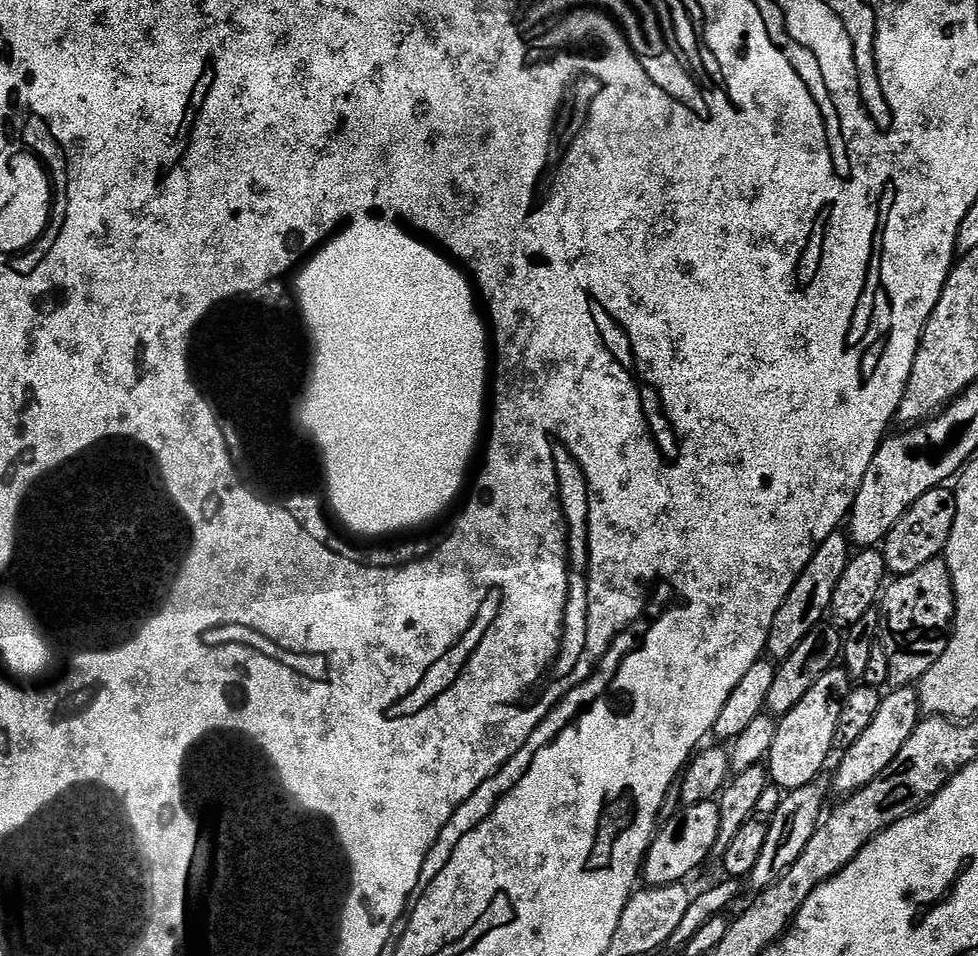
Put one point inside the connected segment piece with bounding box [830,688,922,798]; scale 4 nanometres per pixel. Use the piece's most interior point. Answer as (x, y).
(899, 713)

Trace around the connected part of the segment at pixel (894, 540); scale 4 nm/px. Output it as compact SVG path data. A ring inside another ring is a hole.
M941 486L922 494L922 498L918 498L902 518L898 518L884 540L882 551L889 573L893 577L914 574L918 566L926 566L926 562L937 559L947 549L955 517L956 493L951 487Z

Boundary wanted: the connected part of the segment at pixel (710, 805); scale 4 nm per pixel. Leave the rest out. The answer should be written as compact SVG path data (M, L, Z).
M707 800L701 804L689 804L679 813L678 818L673 818L663 825L652 837L652 845L644 855L644 867L642 869L642 880L645 885L665 887L668 884L679 884L687 881L691 872L696 872L716 851L720 822L720 806L716 800Z

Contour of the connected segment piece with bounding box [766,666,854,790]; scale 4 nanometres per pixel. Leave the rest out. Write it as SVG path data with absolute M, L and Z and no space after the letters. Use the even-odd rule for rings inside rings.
M844 666L834 667L826 674L822 674L822 678L818 678L818 682L814 682L810 694L806 694L806 698L802 698L802 702L798 702L798 706L794 706L794 710L790 710L786 715L779 717L774 734L774 746L770 746L770 754L766 761L771 783L775 787L781 790L801 788L823 773L820 771L823 770L828 755L833 755L834 752L832 743L834 742L834 734L838 730L840 705L844 703L844 699L847 698L853 687L854 680L848 675L847 669Z

